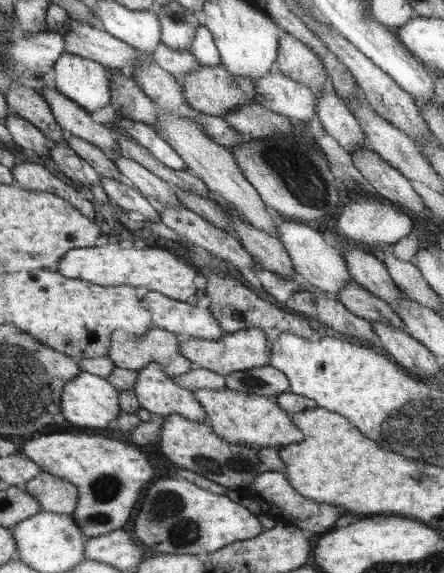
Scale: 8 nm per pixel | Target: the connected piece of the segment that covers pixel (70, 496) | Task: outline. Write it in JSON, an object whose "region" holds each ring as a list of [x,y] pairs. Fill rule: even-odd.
{"region":[[[42,471],[23,488],[40,503],[40,512],[71,515],[76,510],[78,487],[58,475]]]}

